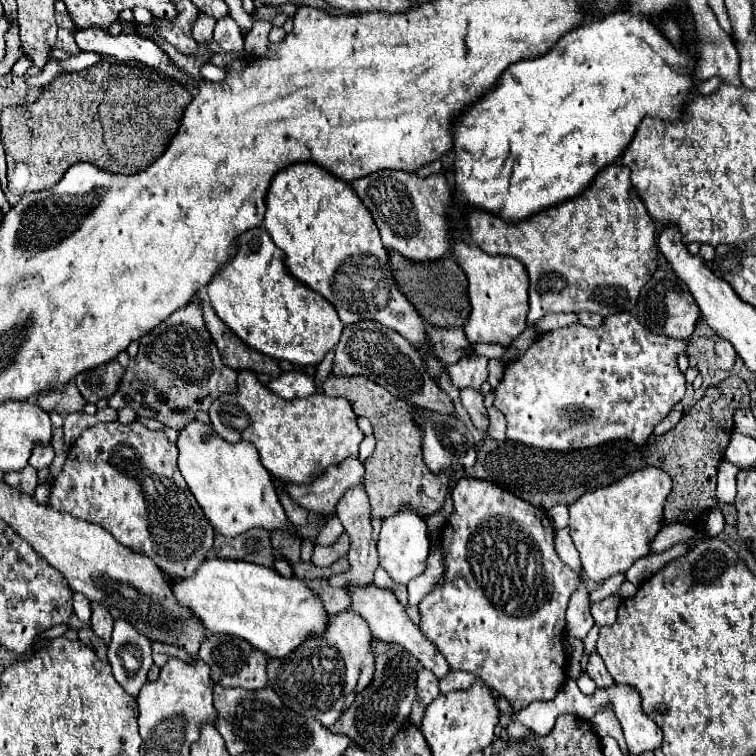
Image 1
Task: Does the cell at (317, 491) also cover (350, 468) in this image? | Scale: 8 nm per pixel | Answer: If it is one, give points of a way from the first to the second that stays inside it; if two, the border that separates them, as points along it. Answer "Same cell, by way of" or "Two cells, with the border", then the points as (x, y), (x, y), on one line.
Same cell, by way of (331, 478)

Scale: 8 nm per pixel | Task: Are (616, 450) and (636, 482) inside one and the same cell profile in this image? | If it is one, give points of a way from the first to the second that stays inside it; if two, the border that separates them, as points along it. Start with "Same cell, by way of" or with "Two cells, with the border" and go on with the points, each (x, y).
Two cells, with the border (606, 486), (615, 481), (620, 481), (624, 476), (647, 467), (658, 467), (661, 470)

